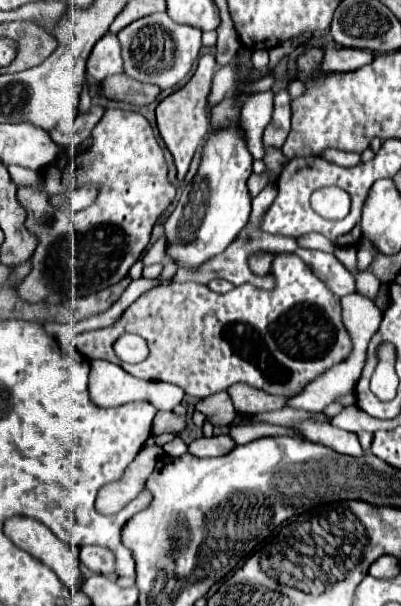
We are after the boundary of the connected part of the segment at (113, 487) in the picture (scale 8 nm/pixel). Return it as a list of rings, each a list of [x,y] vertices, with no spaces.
[[[157,445],[143,447],[141,453],[135,457],[135,461],[125,469],[121,479],[107,483],[97,493],[95,509],[105,515],[111,515],[111,513],[117,513],[119,509],[123,509],[145,487],[145,481],[153,473],[155,463],[161,455],[163,455],[163,447],[157,447]]]

